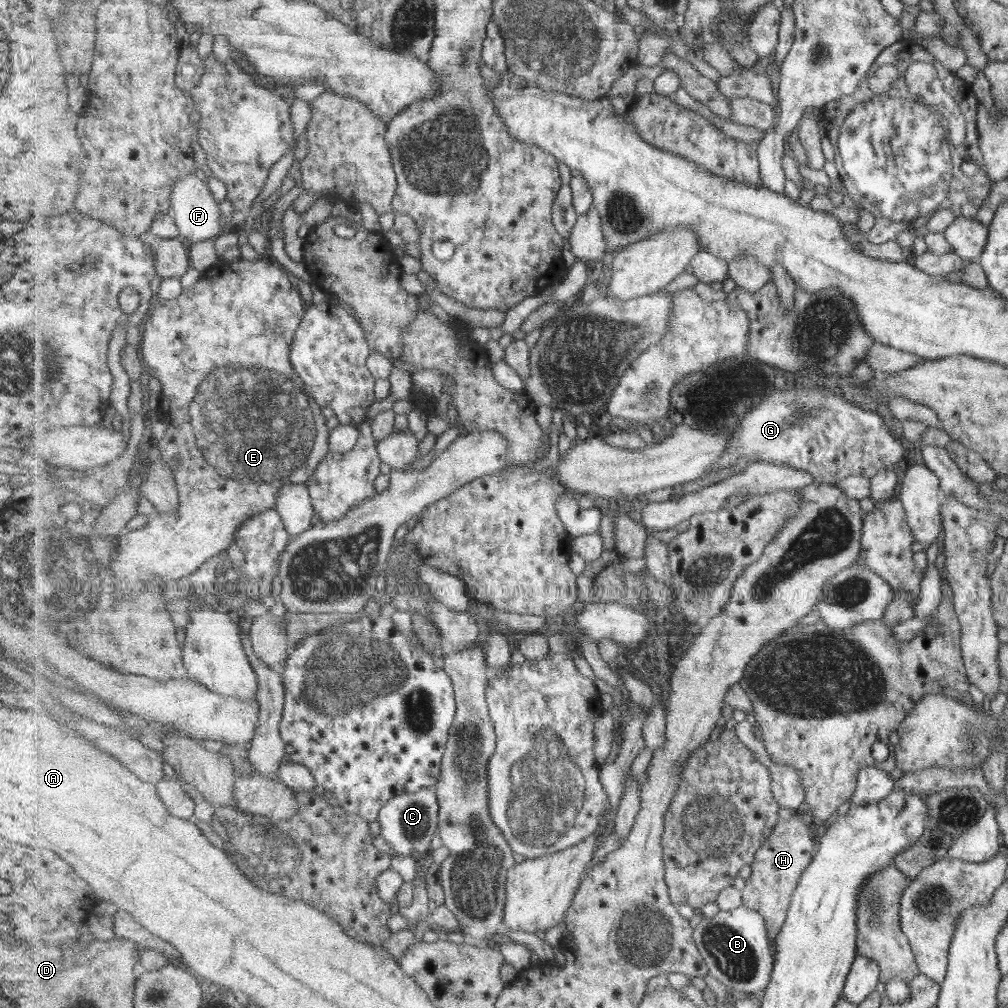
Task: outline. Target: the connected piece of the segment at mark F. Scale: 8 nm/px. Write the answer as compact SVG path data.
M195 173L177 179L177 183L173 187L171 202L171 213L176 226L180 230L181 237L187 242L194 244L205 241L212 242L221 232L226 231L225 227L219 226L219 217L221 216L219 204L215 202L207 183L205 184Z

